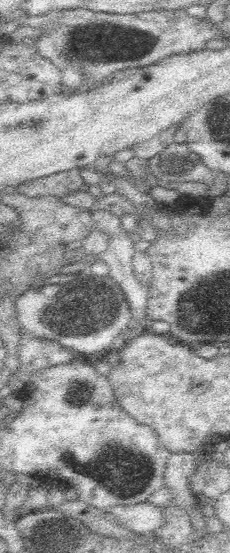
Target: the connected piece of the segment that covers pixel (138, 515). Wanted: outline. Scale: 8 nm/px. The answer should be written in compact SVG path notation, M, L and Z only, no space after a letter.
M148 501L134 504L111 506L109 515L123 523L133 533L155 531L163 521L164 508L157 507Z

